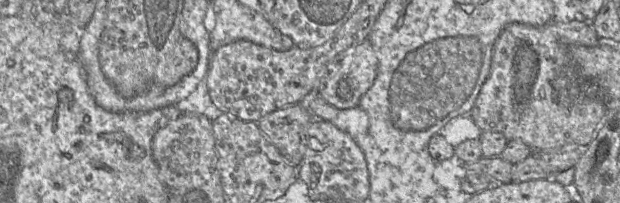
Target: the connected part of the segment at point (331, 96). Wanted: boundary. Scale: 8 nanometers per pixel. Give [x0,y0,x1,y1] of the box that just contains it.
[314,40,378,109]

